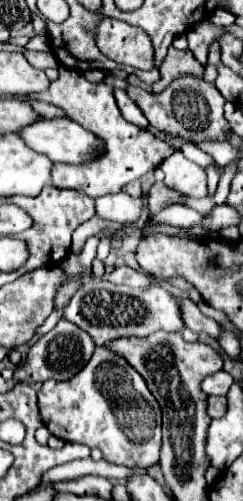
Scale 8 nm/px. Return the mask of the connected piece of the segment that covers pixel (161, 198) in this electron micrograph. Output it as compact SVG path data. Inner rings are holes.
M156 181L156 183L152 185L152 189L150 189L148 195L150 195L150 197L148 197L148 203L150 203L150 215L158 213L160 209L164 209L164 207L168 207L168 205L178 203L180 197L182 197L182 193L176 193L176 191L164 187L162 181Z

